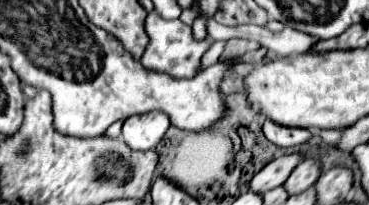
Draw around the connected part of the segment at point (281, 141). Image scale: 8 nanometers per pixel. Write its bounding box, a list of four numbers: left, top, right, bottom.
[263,119,311,147]

